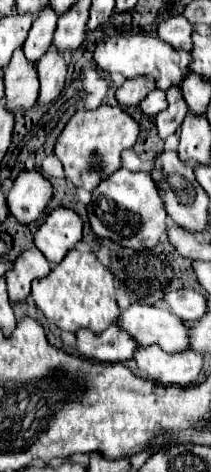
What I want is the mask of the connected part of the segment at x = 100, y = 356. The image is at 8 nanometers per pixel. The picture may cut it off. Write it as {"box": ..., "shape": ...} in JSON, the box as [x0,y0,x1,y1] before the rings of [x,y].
{"box":[76,325,138,363],"shape":[[[110,325],[104,333],[88,333],[88,329],[80,329],[80,333],[76,333],[76,349],[96,361],[116,363],[132,359],[138,343],[118,325]]]}

